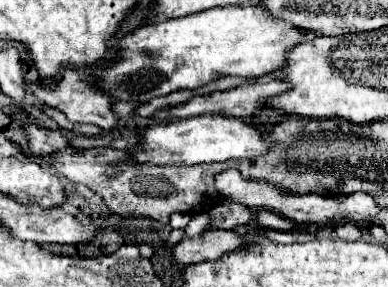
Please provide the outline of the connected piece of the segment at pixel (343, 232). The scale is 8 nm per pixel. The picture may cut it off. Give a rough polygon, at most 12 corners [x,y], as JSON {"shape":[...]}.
{"shape":[[339,222],[335,234],[343,240],[359,240],[361,230],[351,222]]}

